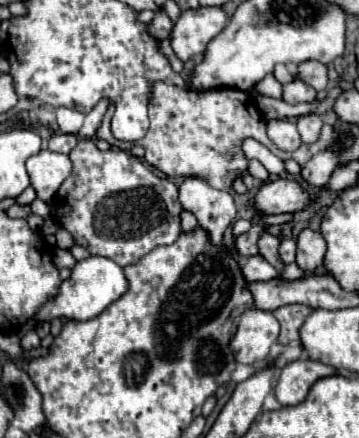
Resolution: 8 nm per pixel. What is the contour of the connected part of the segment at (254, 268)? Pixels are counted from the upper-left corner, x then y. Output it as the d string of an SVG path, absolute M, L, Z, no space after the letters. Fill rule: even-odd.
M257 254L257 256L247 258L247 262L243 266L243 276L247 282L265 282L265 280L277 278L279 274L261 254Z

